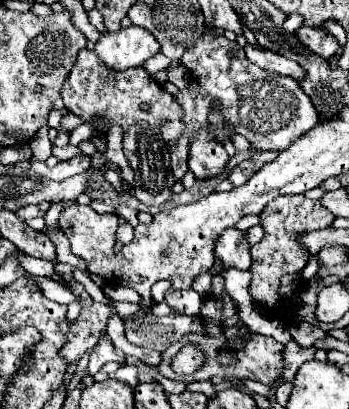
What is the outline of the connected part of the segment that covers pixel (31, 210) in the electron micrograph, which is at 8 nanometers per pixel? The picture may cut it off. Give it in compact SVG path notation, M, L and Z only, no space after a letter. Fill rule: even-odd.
M38 203L38 205L28 205L16 211L16 215L26 221L26 219L34 219L34 217L44 217L44 213L50 209L50 203Z

